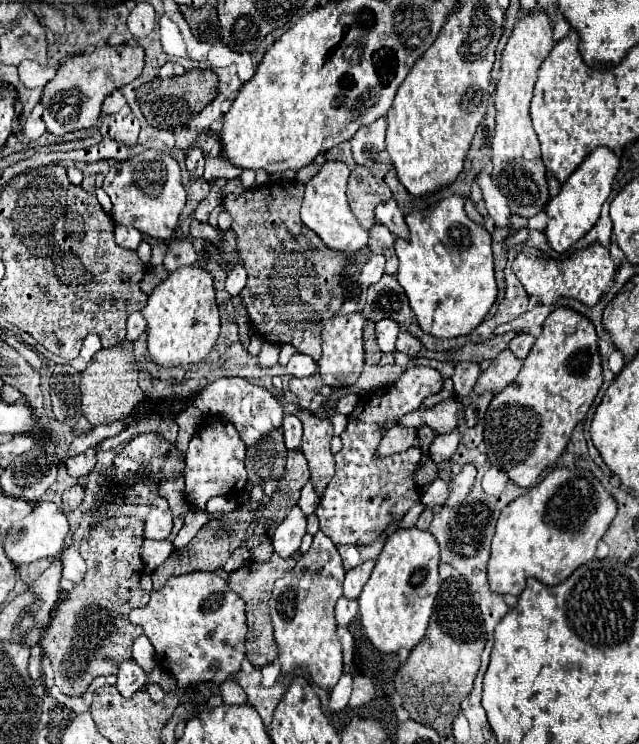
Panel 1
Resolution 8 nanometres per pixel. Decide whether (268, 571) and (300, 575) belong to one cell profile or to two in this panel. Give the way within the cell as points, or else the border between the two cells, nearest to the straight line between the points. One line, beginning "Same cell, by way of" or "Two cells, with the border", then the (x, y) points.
Two cells, with the border (279, 653), (278, 644), (274, 639), (269, 602), (275, 582), (296, 566), (296, 557)

